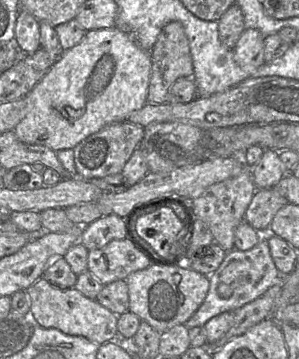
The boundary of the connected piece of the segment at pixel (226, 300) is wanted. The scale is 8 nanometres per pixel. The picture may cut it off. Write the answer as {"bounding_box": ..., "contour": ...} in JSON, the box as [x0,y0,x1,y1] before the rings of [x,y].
{"bounding_box":[184,236,282,330],"contour":[[[265,236],[248,251],[236,248],[228,251],[218,269],[209,276],[210,287],[201,306],[184,324],[188,330],[204,326],[211,318],[225,312],[236,311],[264,295],[282,276],[270,254]]]}

